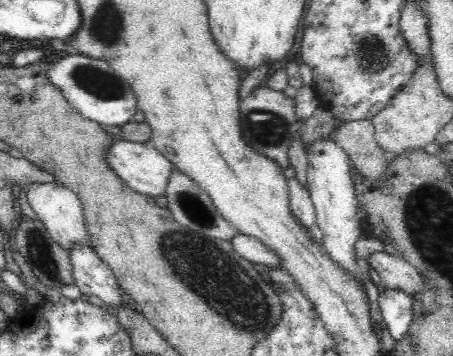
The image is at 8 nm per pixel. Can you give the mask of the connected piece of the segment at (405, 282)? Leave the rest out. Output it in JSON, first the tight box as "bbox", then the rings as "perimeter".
{"bbox":[365,251,422,296],"perimeter":[[[375,251],[368,254],[365,264],[378,273],[384,288],[396,289],[408,296],[413,296],[422,288],[420,273],[398,254]]]}

